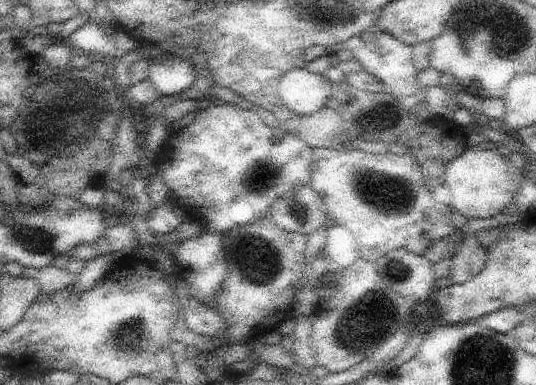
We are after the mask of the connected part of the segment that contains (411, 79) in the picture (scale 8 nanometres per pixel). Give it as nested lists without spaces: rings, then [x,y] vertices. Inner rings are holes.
[[[374,25],[367,28],[361,35],[350,37],[339,48],[350,49],[363,69],[375,76],[382,83],[384,90],[392,94],[410,116],[416,116],[415,108],[422,101],[427,100],[425,96],[427,87],[418,79],[420,71],[414,66],[410,45],[404,44],[401,40],[384,32],[378,25]]]

